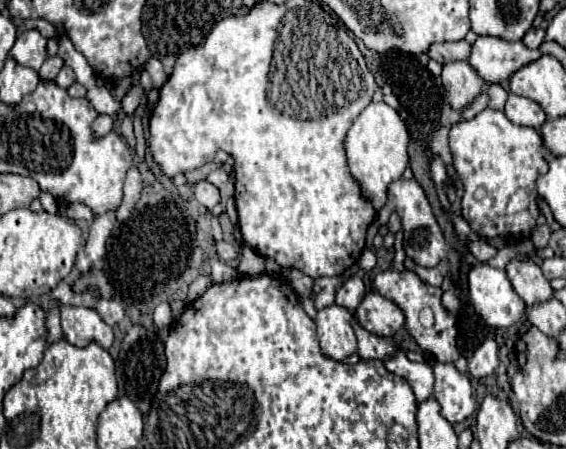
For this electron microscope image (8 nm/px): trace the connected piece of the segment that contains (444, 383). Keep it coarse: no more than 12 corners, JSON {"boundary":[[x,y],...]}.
{"boundary":[[432,365],[434,399],[450,423],[468,419],[476,391],[454,365]]}

